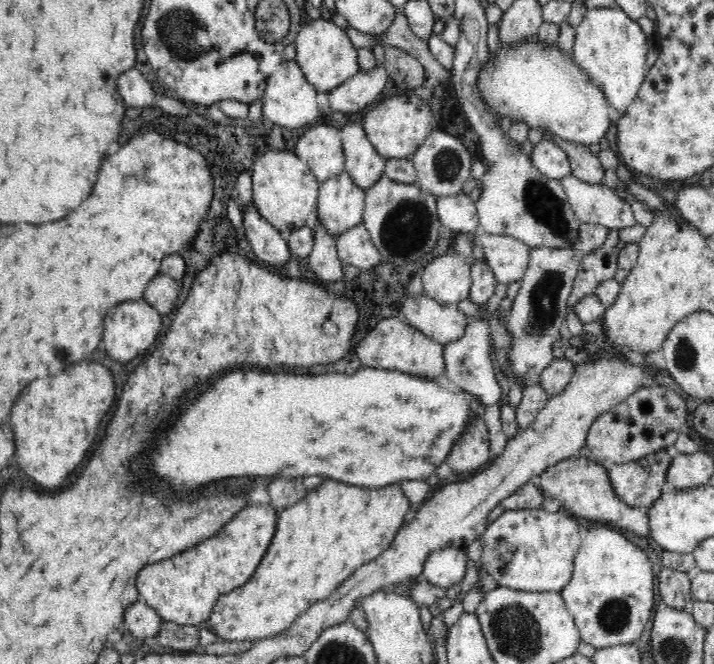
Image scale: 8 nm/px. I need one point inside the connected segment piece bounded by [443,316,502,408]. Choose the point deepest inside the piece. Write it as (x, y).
(468, 362)

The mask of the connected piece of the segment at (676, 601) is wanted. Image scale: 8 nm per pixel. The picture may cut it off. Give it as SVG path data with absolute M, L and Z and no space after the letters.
M662 567L658 572L658 592L663 606L676 609L684 609L694 600L687 573L668 567Z

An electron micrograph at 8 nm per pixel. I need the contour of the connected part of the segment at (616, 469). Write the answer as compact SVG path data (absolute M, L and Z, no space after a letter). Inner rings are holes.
M660 448L642 458L622 465L613 465L607 469L611 487L626 504L642 508L650 506L662 494L666 471L671 458L665 448Z

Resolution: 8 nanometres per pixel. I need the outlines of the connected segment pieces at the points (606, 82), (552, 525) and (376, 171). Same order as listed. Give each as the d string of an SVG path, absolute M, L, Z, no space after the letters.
M619 7L586 10L575 28L573 60L603 92L608 104L622 113L634 102L646 78L647 40L638 21L628 18Z
M506 509L494 522L488 524L481 534L483 550L480 563L498 586L518 589L524 592L561 592L573 575L574 557L580 548L582 538L578 522L567 511L550 514L546 510Z
M360 122L344 126L341 132L345 172L362 191L366 192L385 174L385 162L367 139Z

